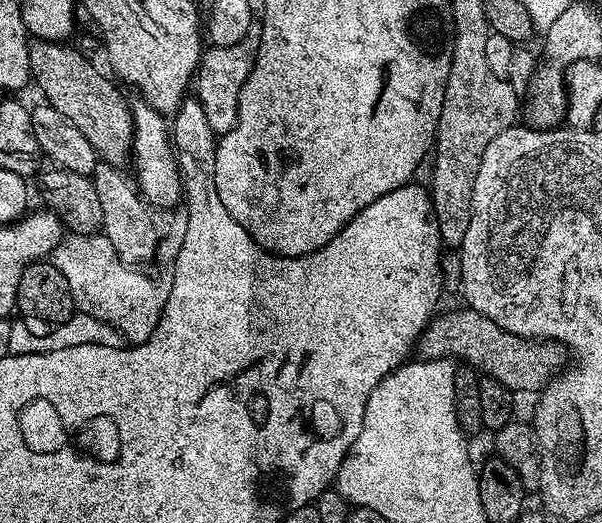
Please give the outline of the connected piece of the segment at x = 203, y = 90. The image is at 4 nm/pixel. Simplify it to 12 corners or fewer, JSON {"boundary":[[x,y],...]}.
{"boundary":[[262,24],[203,50],[194,78],[210,131],[234,131]]}

